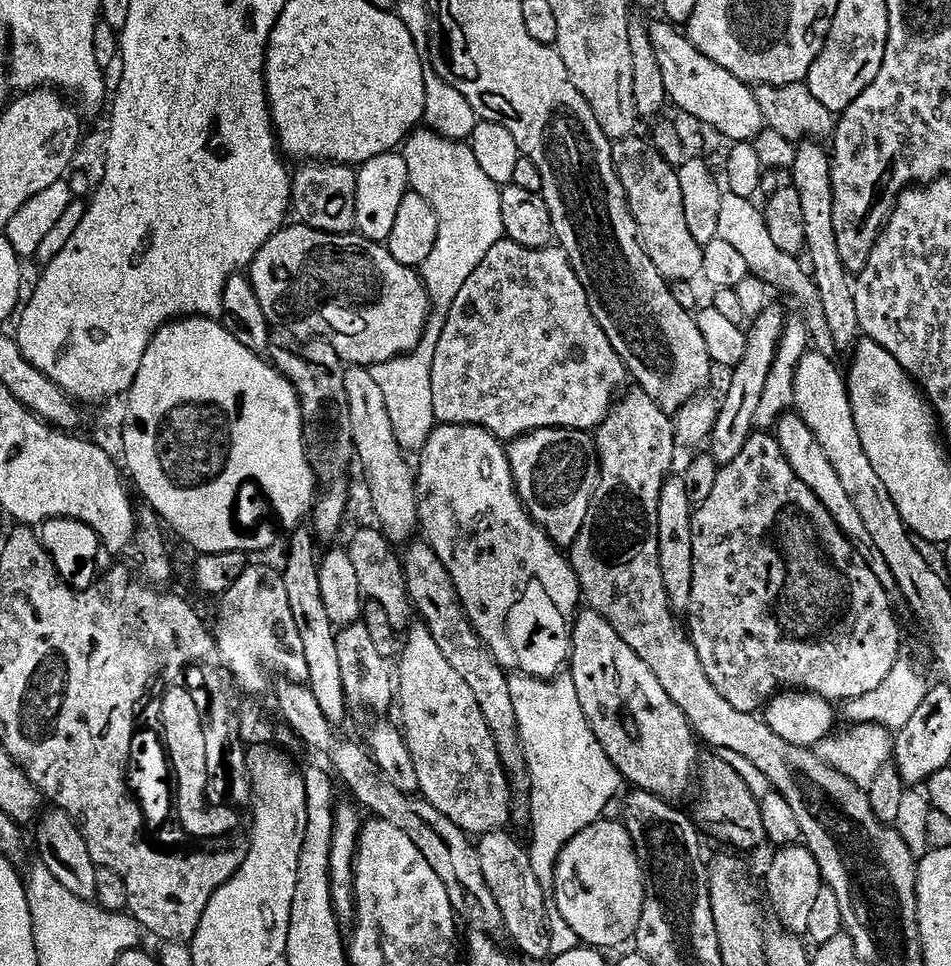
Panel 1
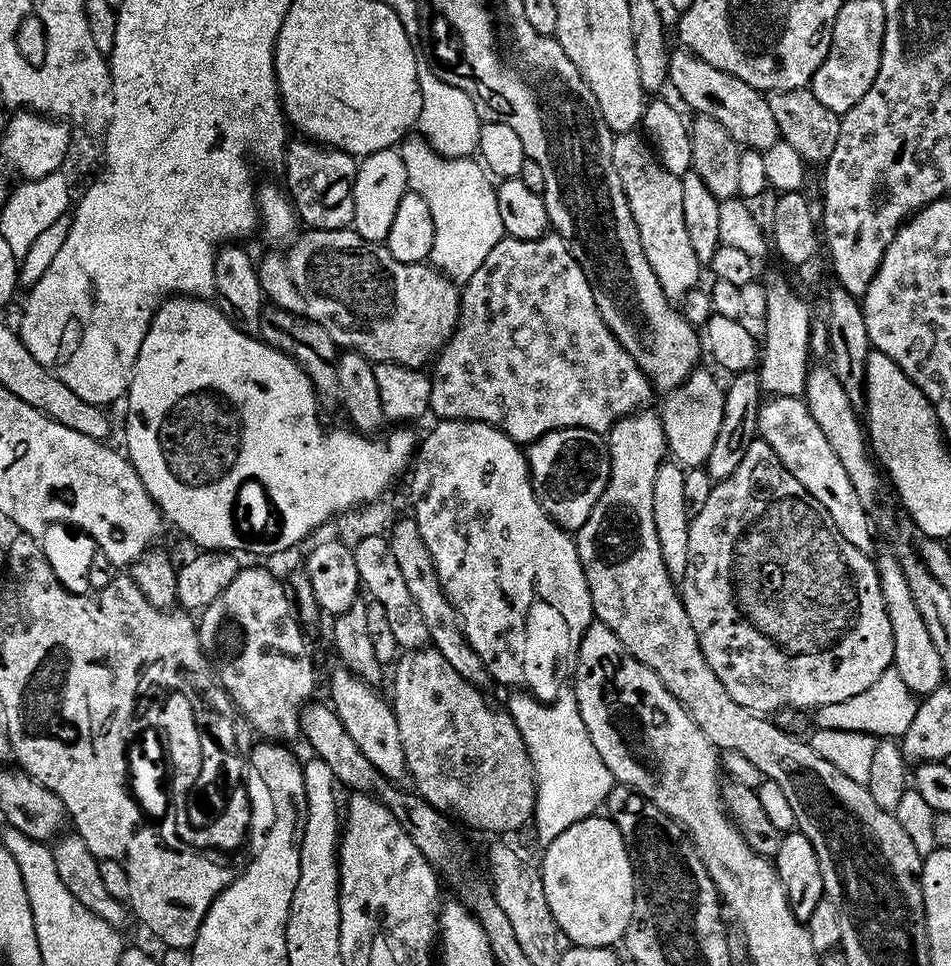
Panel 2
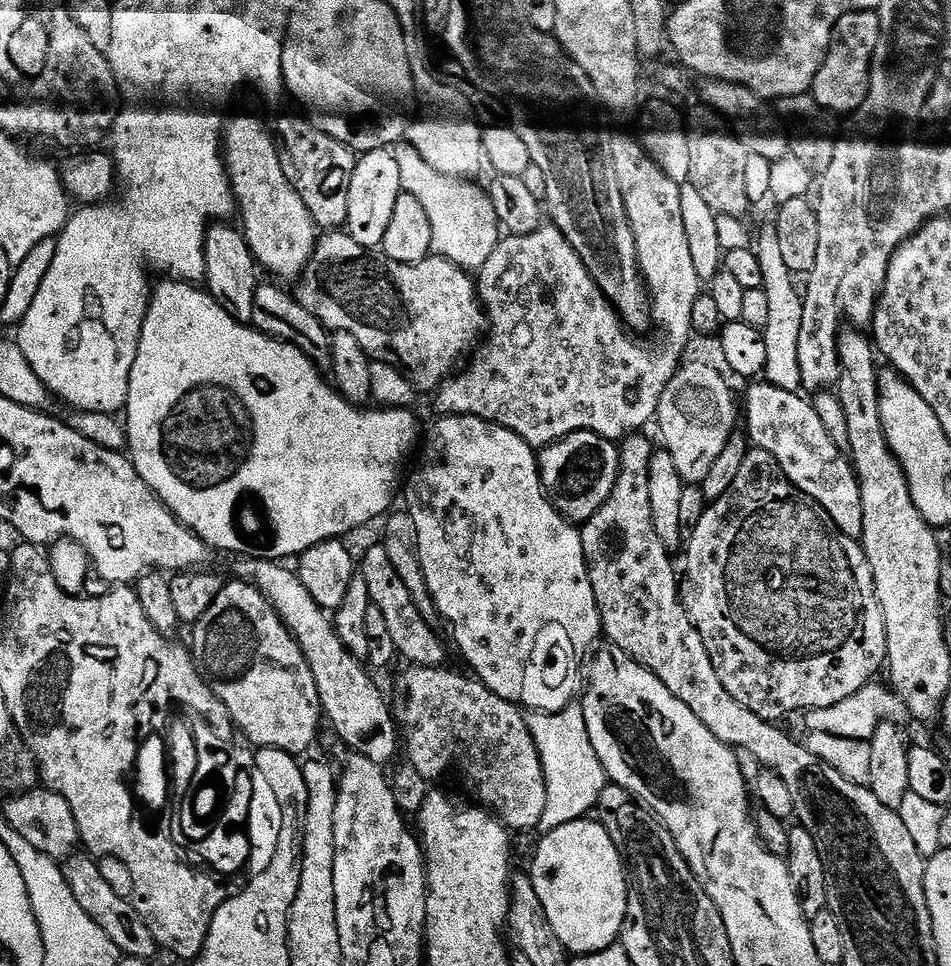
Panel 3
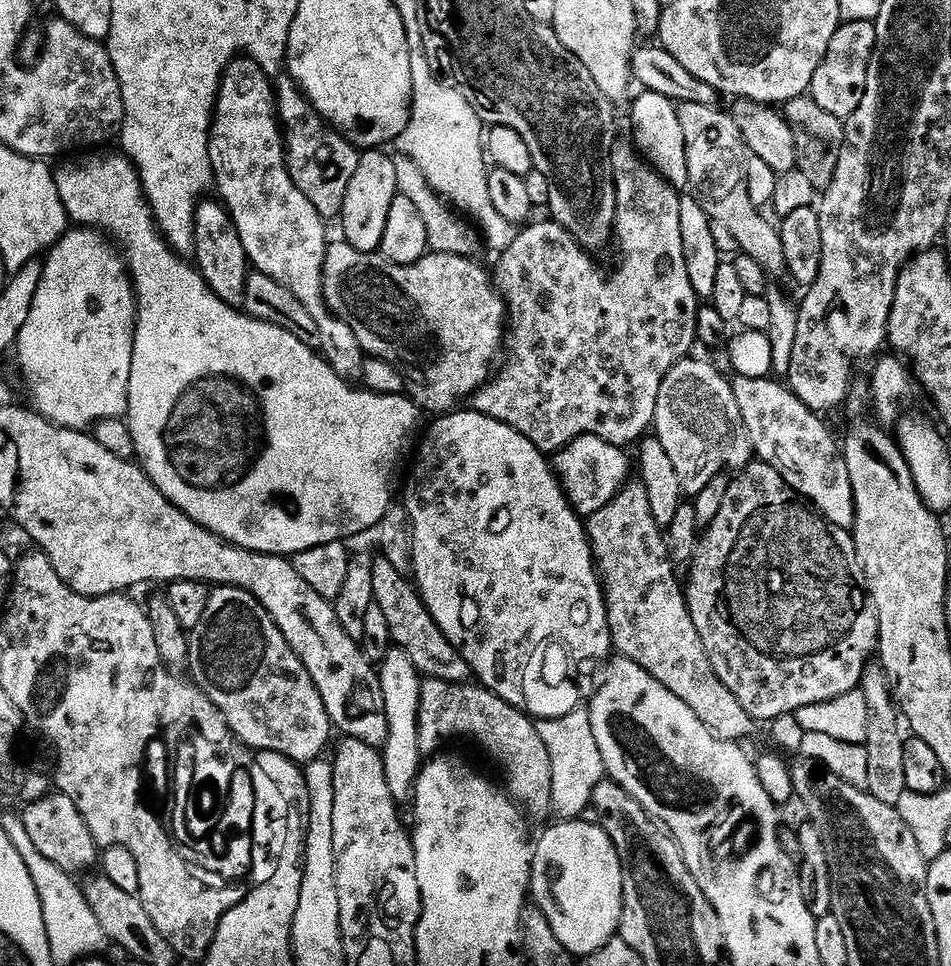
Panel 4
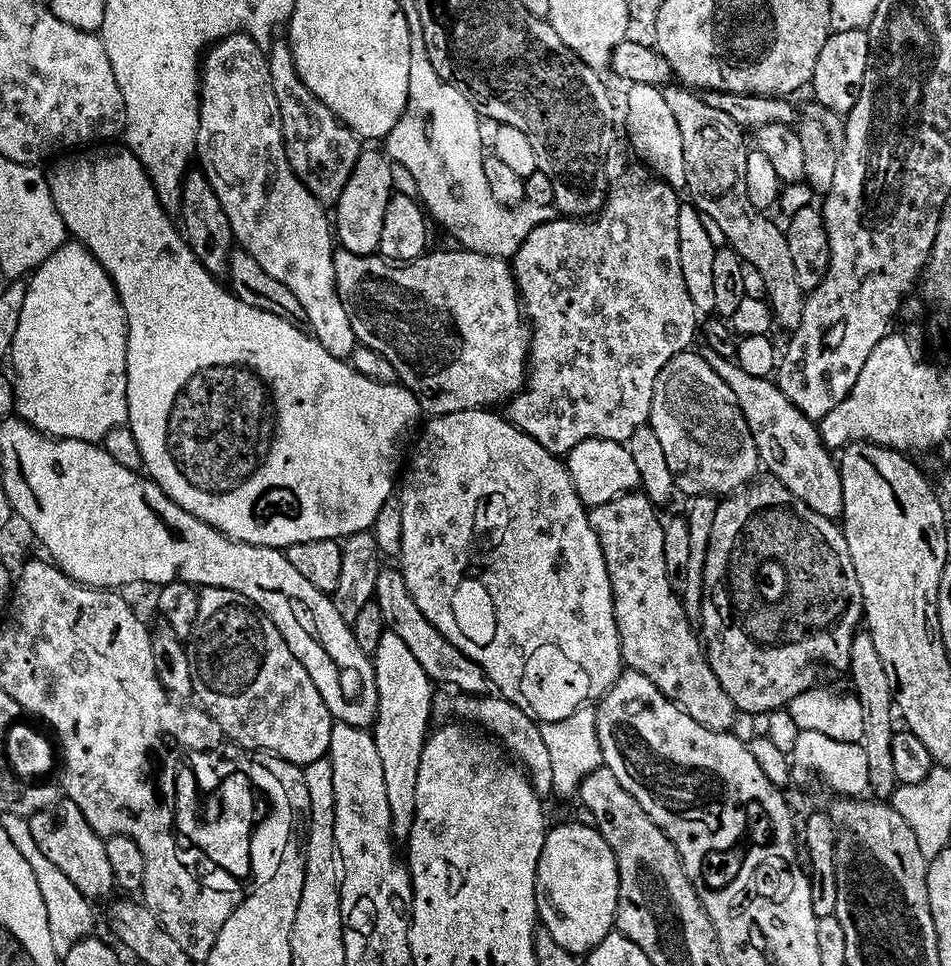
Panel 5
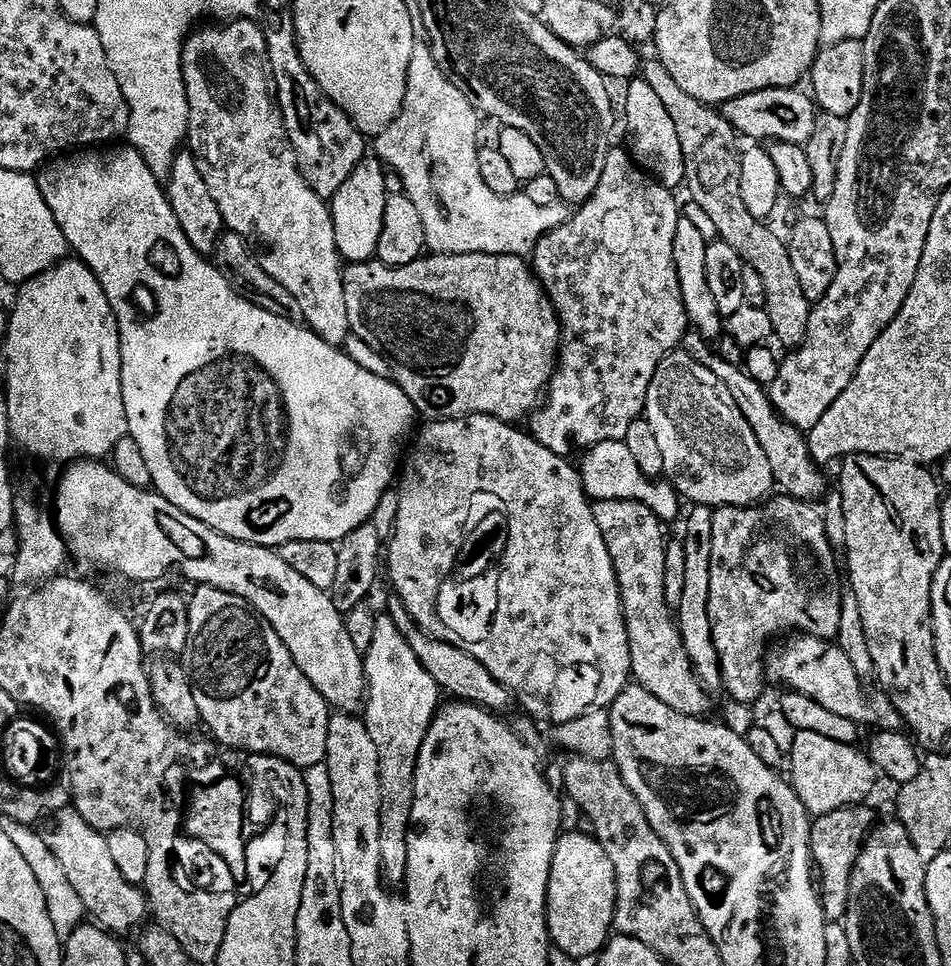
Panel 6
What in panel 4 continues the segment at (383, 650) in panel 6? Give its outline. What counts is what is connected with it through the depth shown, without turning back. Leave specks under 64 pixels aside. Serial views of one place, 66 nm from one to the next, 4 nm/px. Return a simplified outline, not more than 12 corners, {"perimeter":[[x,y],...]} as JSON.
{"perimeter":[[401,648],[378,665],[386,786],[411,801],[420,777],[422,677]]}

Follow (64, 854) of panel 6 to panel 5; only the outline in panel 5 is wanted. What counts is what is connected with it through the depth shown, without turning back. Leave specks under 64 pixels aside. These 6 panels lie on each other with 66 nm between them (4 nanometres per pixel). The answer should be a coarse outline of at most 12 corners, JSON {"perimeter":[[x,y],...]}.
{"perimeter":[[65,799],[28,820],[88,900],[117,891],[105,837]]}

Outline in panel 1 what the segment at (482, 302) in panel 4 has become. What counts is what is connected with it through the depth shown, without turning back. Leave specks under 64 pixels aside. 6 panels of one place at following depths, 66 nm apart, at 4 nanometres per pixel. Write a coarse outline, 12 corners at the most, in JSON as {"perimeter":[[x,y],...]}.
{"perimeter":[[285,226],[250,265],[273,329],[348,366],[420,345],[415,268]]}

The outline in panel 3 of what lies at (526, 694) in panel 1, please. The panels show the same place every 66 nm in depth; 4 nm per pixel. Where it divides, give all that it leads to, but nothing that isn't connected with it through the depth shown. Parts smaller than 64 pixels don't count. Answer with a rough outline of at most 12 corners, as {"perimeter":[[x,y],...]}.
{"perimeter":[[583,703],[526,719],[547,833],[585,819],[609,779]]}

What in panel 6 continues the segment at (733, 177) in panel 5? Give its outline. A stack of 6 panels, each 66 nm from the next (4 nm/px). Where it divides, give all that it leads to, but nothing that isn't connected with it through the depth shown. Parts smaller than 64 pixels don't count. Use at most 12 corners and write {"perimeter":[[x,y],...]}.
{"perimeter":[[643,61],[682,142],[686,189],[766,286],[775,343],[799,348],[813,301],[786,241],[746,210],[736,129]]}

